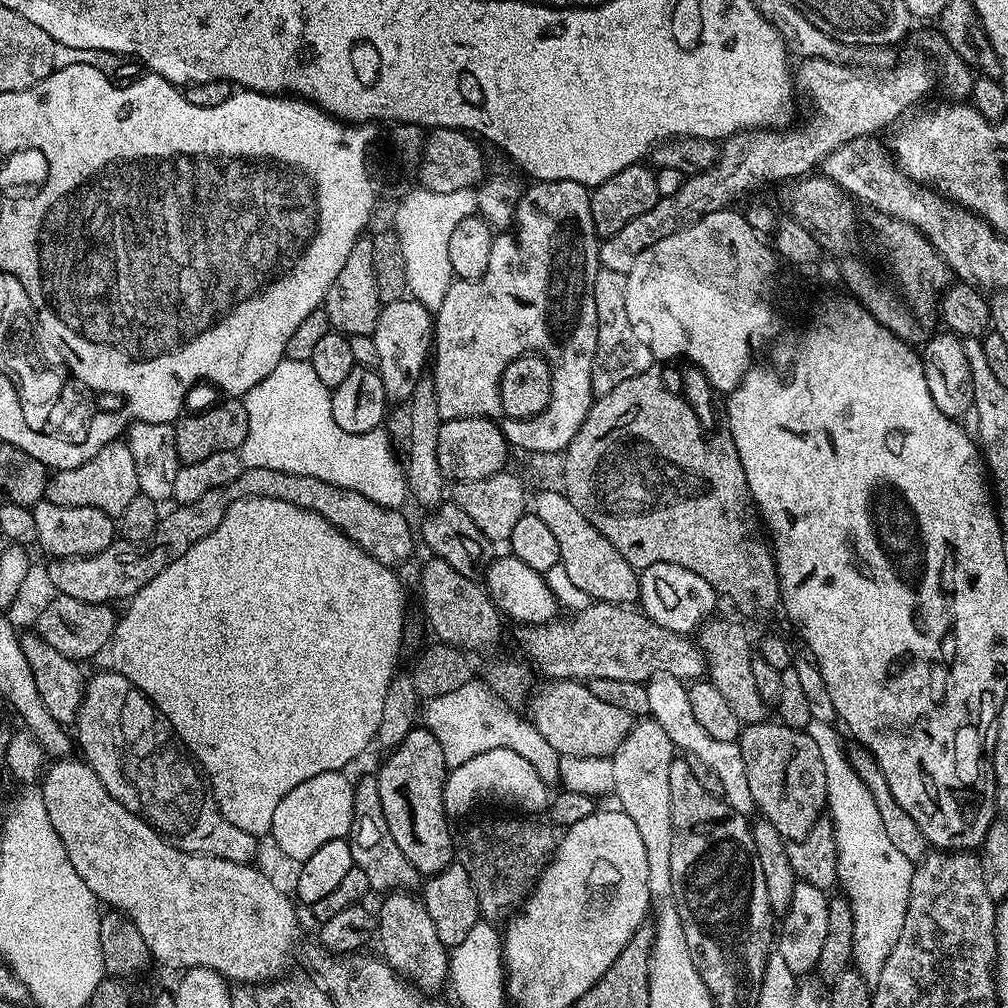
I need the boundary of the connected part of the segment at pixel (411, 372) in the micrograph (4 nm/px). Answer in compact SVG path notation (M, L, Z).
M405 298L384 304L378 314L376 328L372 331L374 345L378 346L378 371L382 386L393 401L407 401L414 386L425 375L424 363L429 363L434 348L434 316L426 306Z

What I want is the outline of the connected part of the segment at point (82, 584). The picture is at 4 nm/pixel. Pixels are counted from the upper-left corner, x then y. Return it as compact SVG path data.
M245 468L242 474L238 474L238 478L234 478L234 482L230 482L218 490L210 490L210 494L202 494L202 498L198 498L198 502L173 507L173 512L169 516L167 513L161 519L154 534L145 544L130 546L127 540L120 538L109 548L93 556L66 556L49 559L46 567L50 581L59 595L78 598L91 604L107 604L117 602L116 600L127 601L134 594L138 594L138 590L142 590L142 586L146 586L146 582L150 582L155 576L162 574L162 570L166 570L166 566L170 566L170 562L174 562L174 558L182 558L182 554L186 554L186 550L190 550L190 546L194 546L194 542L206 538L206 534L213 532L218 527L218 522L222 522L224 512L233 502L242 498L258 498L259 496L278 498L282 502L290 502L299 508L316 512L322 518L326 518L326 522L333 524L339 532L345 532L355 544L365 548L378 562L389 566L404 566L409 563L408 555L412 552L414 528L408 525L403 511L395 508L383 508L378 502L363 496L361 492L355 492L349 488L339 488L330 482L322 482L322 478L312 478L306 474L286 474L282 470Z

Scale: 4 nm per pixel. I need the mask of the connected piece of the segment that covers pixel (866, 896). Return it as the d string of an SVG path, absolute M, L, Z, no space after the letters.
M811 720L807 726L807 734L814 738L818 750L822 754L822 762L826 766L826 790L828 791L827 811L836 829L836 853L838 854L838 884L843 895L847 896L854 910L854 950L852 964L856 971L863 974L869 982L874 982L882 974L882 966L886 966L886 958L894 950L898 942L898 934L902 934L902 926L908 909L910 898L910 882L912 881L913 861L902 854L890 842L886 830L882 827L882 814L878 814L878 806L862 778L854 770L846 755L846 748L840 745L840 736L836 728L826 722Z

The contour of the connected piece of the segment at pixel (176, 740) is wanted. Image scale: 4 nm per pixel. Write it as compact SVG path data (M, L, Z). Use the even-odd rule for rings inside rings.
M109 670L100 672L84 685L84 697L76 715L74 740L80 743L79 755L98 774L102 786L122 806L140 816L150 827L160 833L169 844L183 852L195 852L217 856L230 862L252 864L256 856L257 837L238 830L226 818L222 818L218 802L195 759L184 747L184 741L177 736L172 724L144 697L142 690L130 682L121 672Z

